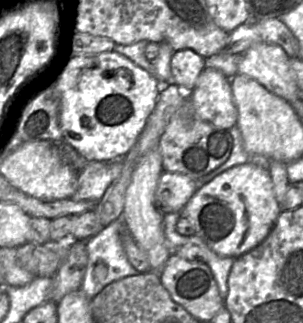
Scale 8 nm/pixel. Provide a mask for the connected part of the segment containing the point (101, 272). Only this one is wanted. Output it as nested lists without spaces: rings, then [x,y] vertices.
[[[122,216],[86,241],[88,263],[81,290],[92,299],[108,284],[139,274],[129,262],[119,235]]]

